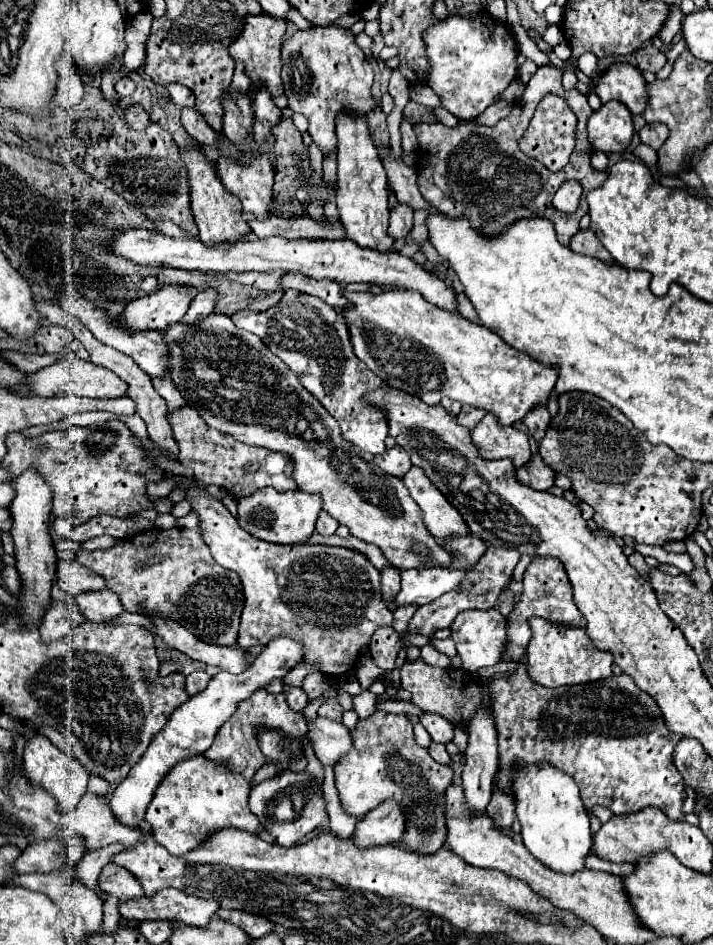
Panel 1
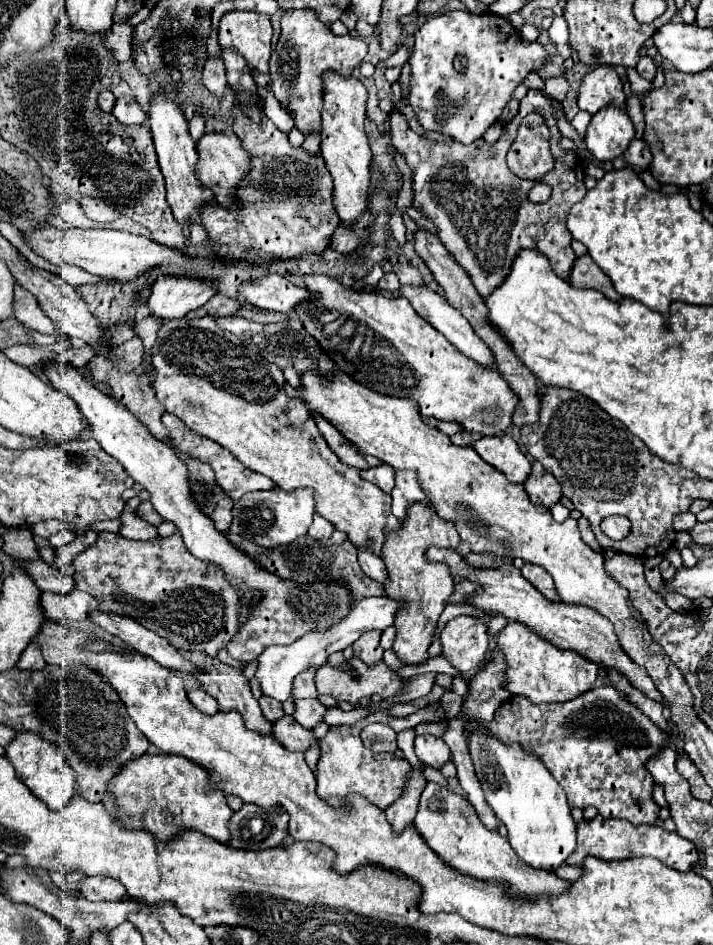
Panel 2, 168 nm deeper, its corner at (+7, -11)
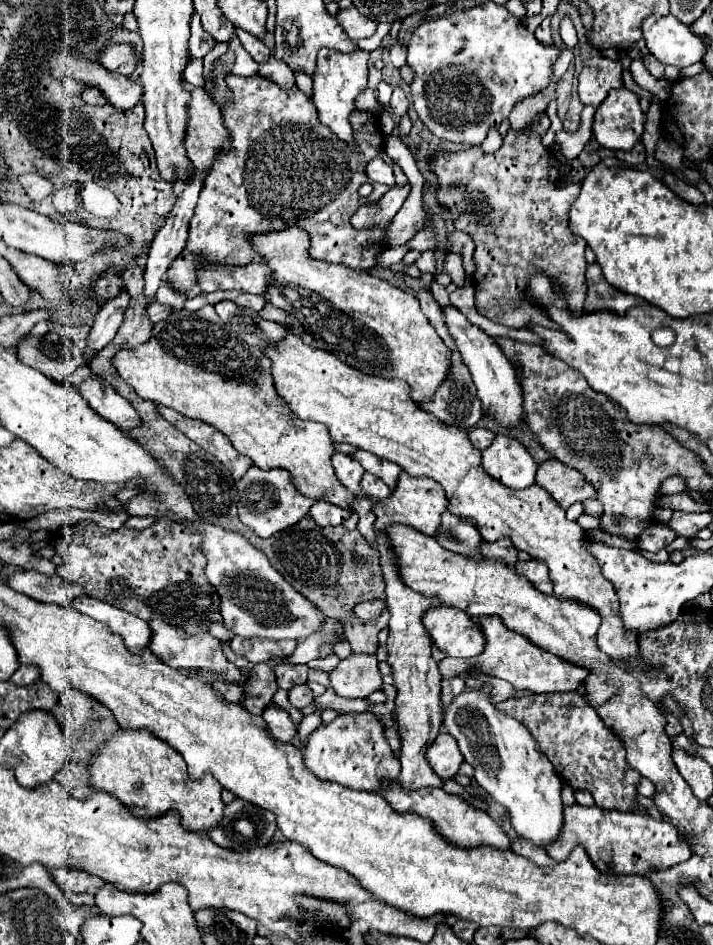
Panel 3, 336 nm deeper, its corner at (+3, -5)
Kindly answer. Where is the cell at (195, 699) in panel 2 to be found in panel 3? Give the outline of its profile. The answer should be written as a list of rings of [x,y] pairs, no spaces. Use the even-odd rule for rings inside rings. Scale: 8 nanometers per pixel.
[[[215,680],[213,686],[223,694],[225,702],[241,702],[241,696],[243,696],[243,688],[241,686],[235,686],[235,684],[223,682],[223,680]]]

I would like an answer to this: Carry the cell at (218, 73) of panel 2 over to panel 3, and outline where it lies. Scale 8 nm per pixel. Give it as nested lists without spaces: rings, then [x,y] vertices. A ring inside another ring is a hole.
[[[199,14],[191,16],[191,38],[189,38],[189,50],[193,58],[203,58],[209,50],[213,50],[215,40],[203,30]]]

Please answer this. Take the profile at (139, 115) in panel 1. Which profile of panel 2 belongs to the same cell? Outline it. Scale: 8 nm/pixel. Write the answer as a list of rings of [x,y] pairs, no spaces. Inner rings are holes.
[[[123,96],[123,98],[117,98],[115,102],[115,108],[111,112],[121,124],[129,126],[129,124],[143,124],[145,122],[145,112],[141,110],[141,106],[135,102],[135,98],[131,96]]]

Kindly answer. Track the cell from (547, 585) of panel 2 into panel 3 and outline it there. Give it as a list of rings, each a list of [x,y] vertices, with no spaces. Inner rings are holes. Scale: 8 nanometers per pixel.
[[[527,560],[527,562],[517,562],[515,572],[523,578],[527,578],[539,592],[543,594],[553,594],[553,584],[547,574],[547,566],[541,560]]]

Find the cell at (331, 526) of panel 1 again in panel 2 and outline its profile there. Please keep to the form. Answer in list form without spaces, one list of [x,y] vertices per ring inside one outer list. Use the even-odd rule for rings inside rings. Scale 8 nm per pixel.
[[[315,514],[313,524],[309,528],[309,536],[315,538],[315,540],[329,540],[331,534],[333,534],[331,524],[327,524],[327,520],[323,520],[319,514]]]

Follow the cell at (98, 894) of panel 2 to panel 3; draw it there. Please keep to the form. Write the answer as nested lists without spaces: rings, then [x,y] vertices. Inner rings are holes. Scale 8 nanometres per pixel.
[[[51,868],[49,870],[51,878],[55,880],[55,884],[61,888],[61,892],[69,898],[71,894],[77,892],[91,892],[95,894],[105,882],[99,876],[87,874],[83,870],[75,870],[75,868]]]

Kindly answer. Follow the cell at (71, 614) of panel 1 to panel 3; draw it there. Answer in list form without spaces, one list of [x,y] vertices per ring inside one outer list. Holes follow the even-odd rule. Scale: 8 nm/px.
[[[21,666],[9,680],[15,684],[15,686],[29,686],[33,682],[37,682],[39,674],[35,670],[35,666]]]

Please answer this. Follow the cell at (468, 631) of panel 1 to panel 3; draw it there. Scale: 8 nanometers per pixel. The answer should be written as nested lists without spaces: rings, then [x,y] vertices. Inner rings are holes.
[[[451,606],[429,608],[423,616],[423,626],[445,656],[471,658],[483,652],[483,632],[469,614],[463,614],[463,610]]]

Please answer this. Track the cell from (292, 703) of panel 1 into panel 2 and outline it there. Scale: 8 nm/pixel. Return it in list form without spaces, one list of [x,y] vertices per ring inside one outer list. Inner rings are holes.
[[[263,696],[261,700],[259,700],[259,704],[261,704],[261,710],[263,710],[263,716],[267,718],[267,720],[271,720],[271,722],[275,722],[275,720],[279,720],[285,712],[283,712],[283,706],[277,702],[277,700],[271,700],[269,696]]]

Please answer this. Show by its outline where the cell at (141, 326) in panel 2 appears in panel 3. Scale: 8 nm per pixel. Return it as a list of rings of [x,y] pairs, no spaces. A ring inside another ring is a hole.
[[[165,282],[165,284],[159,286],[159,290],[157,290],[157,294],[155,294],[155,300],[161,302],[161,304],[169,304],[169,306],[173,306],[175,310],[179,310],[179,308],[183,308],[183,304],[185,304],[185,294],[177,292],[171,284]]]

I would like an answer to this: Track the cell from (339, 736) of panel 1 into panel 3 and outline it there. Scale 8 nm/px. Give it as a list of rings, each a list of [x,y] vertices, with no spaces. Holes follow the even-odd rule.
[[[273,702],[267,704],[267,708],[263,710],[263,720],[267,722],[267,728],[275,740],[291,742],[291,738],[295,734],[295,724],[281,706],[277,706]]]

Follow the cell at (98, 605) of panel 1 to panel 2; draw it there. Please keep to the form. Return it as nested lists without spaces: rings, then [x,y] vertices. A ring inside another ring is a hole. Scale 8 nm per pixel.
[[[73,590],[65,596],[43,592],[41,604],[45,616],[53,620],[69,620],[69,622],[89,622],[91,612],[99,608],[99,602],[91,594],[81,590]]]

